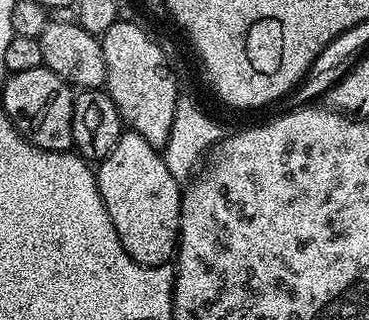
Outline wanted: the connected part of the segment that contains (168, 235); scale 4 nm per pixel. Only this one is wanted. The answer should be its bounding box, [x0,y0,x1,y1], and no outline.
[97,129,181,267]

